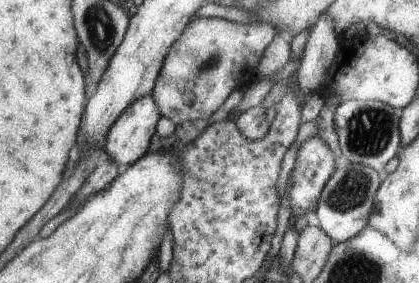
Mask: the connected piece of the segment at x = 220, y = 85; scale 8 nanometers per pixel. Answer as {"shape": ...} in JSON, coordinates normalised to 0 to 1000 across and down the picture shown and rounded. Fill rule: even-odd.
{"shape":[[[475,60],[451,74],[427,134],[399,180],[387,219],[377,279],[365,307],[360,339],[379,385],[382,406],[411,424],[418,442],[442,428],[494,424],[523,389],[542,343],[570,304],[597,304],[613,276],[609,251],[628,198],[630,177],[663,106],[632,74],[568,81],[539,74],[523,60]]]}

